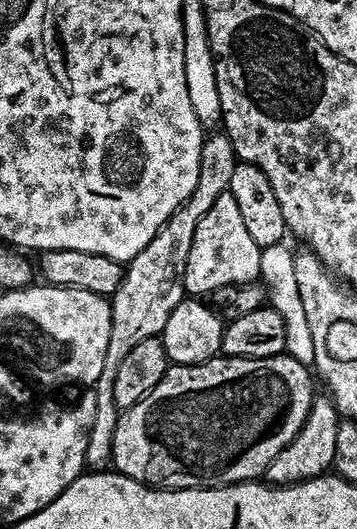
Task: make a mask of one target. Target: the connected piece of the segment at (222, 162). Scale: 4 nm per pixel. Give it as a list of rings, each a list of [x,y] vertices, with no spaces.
[[[223,133],[209,134],[202,145],[202,157],[198,165],[198,185],[194,185],[194,193],[183,205],[173,213],[158,229],[154,241],[138,253],[124,267],[124,276],[120,278],[118,289],[110,296],[112,305],[112,324],[110,325],[110,341],[106,345],[106,361],[102,361],[102,373],[98,373],[96,382],[91,388],[96,398],[94,405],[94,421],[86,441],[85,468],[89,472],[106,471],[112,467],[112,442],[114,429],[122,414],[121,408],[114,401],[114,380],[118,374],[118,365],[126,358],[126,353],[138,345],[138,341],[159,336],[164,330],[166,321],[170,321],[170,313],[174,313],[177,305],[186,298],[184,290],[184,274],[186,261],[190,261],[190,245],[194,245],[194,233],[198,229],[198,221],[206,217],[206,213],[222,193],[228,191],[230,176],[237,165],[234,145]]]

